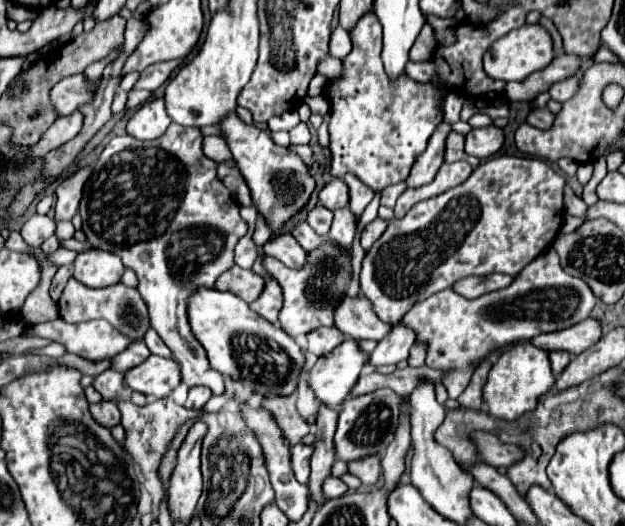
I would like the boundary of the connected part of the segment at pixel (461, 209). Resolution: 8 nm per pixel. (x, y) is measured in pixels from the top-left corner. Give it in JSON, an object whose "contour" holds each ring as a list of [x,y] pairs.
{"contour":[[[499,155],[483,161],[477,169],[473,169],[465,183],[443,195],[417,203],[403,219],[389,223],[385,233],[363,257],[359,275],[361,293],[371,301],[373,313],[383,323],[395,325],[417,301],[451,287],[463,277],[489,273],[505,273],[511,277],[519,275],[523,267],[539,257],[559,233],[563,223],[563,187],[565,177],[553,171],[543,159]]]}

